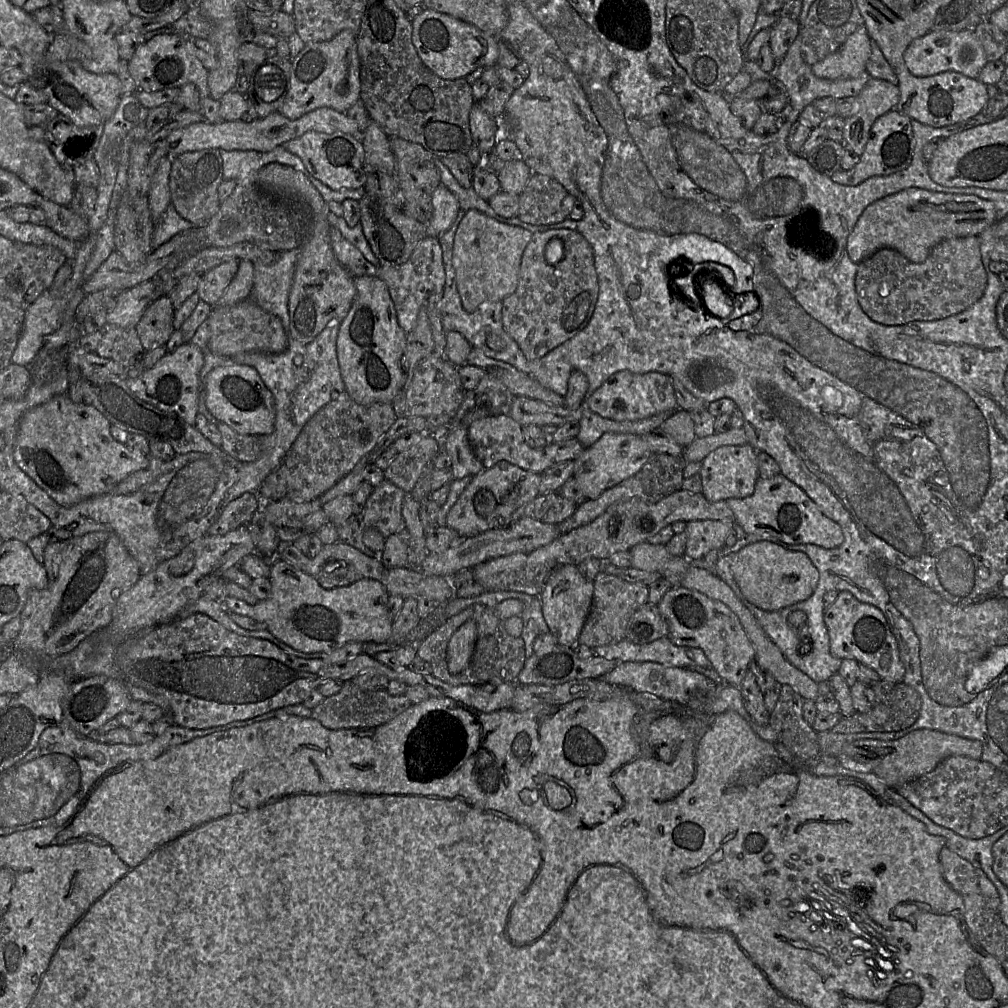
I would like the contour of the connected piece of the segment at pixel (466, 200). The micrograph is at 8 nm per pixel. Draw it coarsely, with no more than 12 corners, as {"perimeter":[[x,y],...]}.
{"perimeter":[[440,158],[434,163],[441,183],[458,199],[464,211],[476,209],[501,222],[504,217],[494,212],[488,201],[473,187],[464,188]]}

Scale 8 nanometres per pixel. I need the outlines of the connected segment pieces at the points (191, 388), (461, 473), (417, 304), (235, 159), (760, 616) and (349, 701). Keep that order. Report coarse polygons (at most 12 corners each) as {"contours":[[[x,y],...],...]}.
{"contours":[[[166,353],[129,389],[195,426],[204,354]],[[467,426],[450,430],[442,450],[454,479],[485,469],[471,448]],[[439,237],[397,266],[377,266],[397,320],[412,331],[445,285]],[[283,146],[271,151],[218,149],[223,180],[256,184],[258,171],[280,163],[303,173]],[[745,605],[766,634],[793,665],[799,660],[800,638],[788,626],[791,606],[765,611]],[[351,680],[312,709],[333,730],[373,728],[412,705]]]}

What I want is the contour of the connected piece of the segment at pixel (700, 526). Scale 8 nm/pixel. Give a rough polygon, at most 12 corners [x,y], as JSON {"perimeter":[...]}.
{"perimeter":[[734,522],[686,523],[688,560],[725,546]]}

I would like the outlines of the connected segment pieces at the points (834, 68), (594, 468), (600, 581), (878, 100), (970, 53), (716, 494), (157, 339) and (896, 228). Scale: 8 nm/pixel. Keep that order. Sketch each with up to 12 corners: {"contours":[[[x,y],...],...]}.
{"contours":[[[863,24],[835,52],[812,66],[823,79],[866,71],[871,38]],[[605,433],[574,460],[587,500],[636,474],[643,437]],[[599,572],[578,644],[624,640],[649,587]],[[870,77],[842,143],[861,156],[873,123],[895,108],[897,85]],[[974,29],[934,31],[905,50],[911,74],[978,77],[988,62]],[[748,443],[720,447],[702,461],[709,502],[749,497],[759,478]],[[169,295],[151,302],[135,326],[145,349],[166,345],[173,328]],[[911,187],[868,205],[847,239],[860,263],[891,248],[924,262],[978,236],[995,205]]]}

